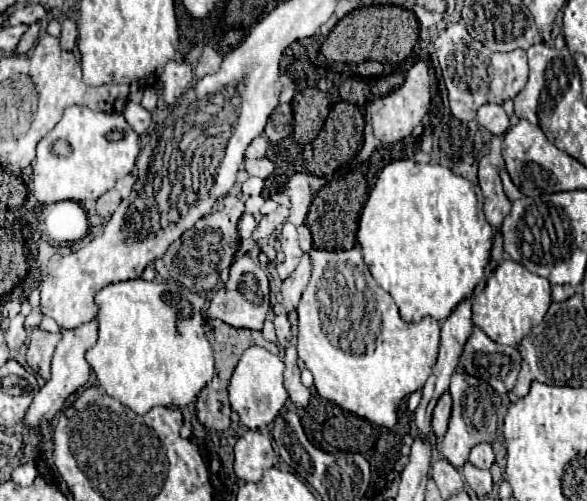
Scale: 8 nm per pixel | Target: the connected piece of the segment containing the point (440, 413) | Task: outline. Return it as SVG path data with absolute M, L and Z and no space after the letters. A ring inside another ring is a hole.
M444 392L434 408L434 414L432 414L432 430L438 438L442 438L446 434L446 428L448 428L448 420L450 420L450 414L452 414L452 398L448 392Z

